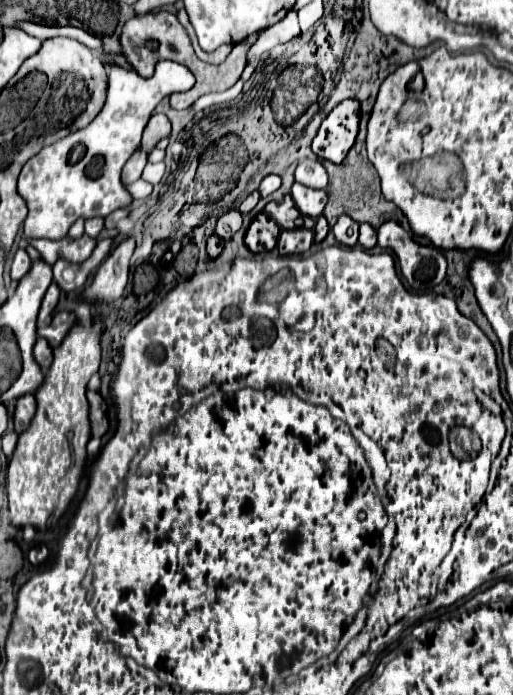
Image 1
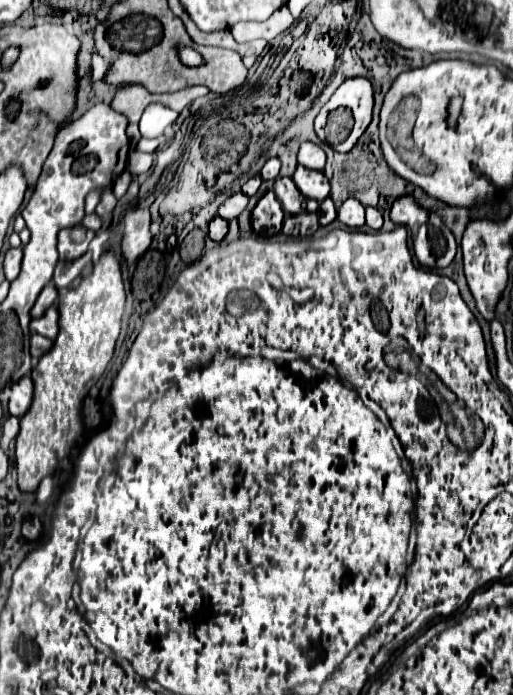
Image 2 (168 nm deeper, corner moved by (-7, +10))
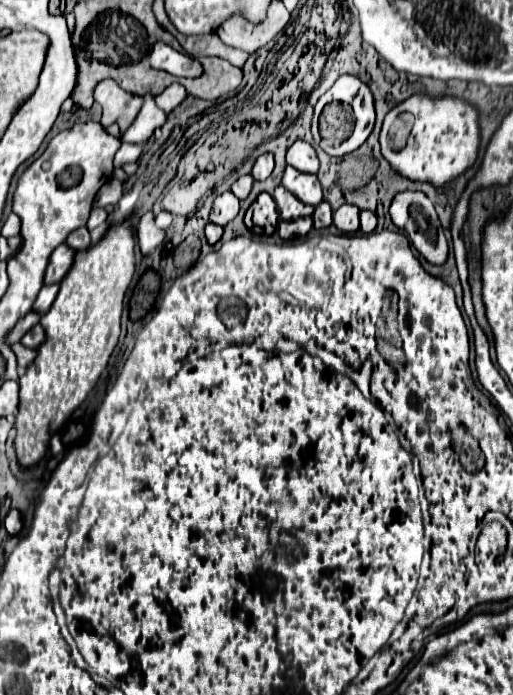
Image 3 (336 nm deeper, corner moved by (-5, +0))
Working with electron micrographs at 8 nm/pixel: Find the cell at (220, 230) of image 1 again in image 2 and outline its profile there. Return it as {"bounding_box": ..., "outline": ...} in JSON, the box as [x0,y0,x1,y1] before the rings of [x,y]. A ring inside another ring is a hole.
{"bounding_box":[218,192,248,220],"outline":[[[238,192],[238,194],[230,196],[230,198],[220,206],[218,214],[220,214],[224,220],[234,220],[234,218],[238,218],[238,216],[244,212],[246,206],[248,206],[248,196],[242,194],[242,192]]]}

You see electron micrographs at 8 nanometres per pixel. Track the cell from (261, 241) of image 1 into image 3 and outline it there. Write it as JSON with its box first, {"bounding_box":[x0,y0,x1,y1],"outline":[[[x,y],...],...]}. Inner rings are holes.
{"bounding_box":[244,192,279,236],"outline":[[[262,192],[248,208],[244,222],[248,230],[252,230],[256,236],[270,236],[276,232],[279,222],[279,213],[276,202],[270,194]]]}

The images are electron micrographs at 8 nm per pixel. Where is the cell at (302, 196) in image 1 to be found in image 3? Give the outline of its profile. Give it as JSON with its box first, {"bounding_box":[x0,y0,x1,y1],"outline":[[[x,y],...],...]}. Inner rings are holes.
{"bounding_box":[282,166,322,206],"outline":[[[286,166],[284,176],[282,176],[282,184],[304,204],[318,206],[318,202],[322,200],[322,188],[320,188],[316,174],[306,174],[306,172],[300,172],[292,166]]]}

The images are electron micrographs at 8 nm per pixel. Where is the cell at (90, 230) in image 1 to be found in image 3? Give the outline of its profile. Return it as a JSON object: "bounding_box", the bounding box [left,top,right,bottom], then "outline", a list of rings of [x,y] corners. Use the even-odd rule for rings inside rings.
{"bounding_box":[66,228,90,250],"outline":[[[78,228],[72,234],[68,234],[66,244],[72,250],[84,250],[84,248],[88,248],[88,244],[90,244],[90,232],[88,232],[88,228]]]}

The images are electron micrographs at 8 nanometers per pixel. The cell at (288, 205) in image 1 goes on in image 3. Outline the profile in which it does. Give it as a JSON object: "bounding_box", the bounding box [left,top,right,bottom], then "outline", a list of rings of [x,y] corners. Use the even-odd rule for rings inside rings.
{"bounding_box":[274,186,314,220],"outline":[[[278,186],[274,190],[274,202],[278,206],[280,218],[282,220],[292,220],[292,218],[302,218],[302,216],[312,216],[314,206],[308,206],[304,202],[300,202],[294,194],[290,194],[284,186]]]}

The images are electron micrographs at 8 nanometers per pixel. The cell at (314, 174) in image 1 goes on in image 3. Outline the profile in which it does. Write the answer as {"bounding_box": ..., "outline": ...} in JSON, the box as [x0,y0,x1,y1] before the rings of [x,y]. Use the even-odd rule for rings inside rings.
{"bounding_box":[286,140,318,174],"outline":[[[296,140],[288,148],[286,162],[290,166],[294,166],[296,170],[300,170],[300,172],[310,172],[310,174],[318,172],[318,156],[316,156],[314,148],[304,140]]]}

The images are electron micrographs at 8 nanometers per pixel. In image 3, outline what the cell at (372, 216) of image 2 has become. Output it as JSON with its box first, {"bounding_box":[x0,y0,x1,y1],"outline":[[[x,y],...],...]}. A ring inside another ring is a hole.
{"bounding_box":[360,210,376,232],"outline":[[[360,210],[360,230],[362,232],[374,232],[376,228],[376,216],[370,210]]]}

